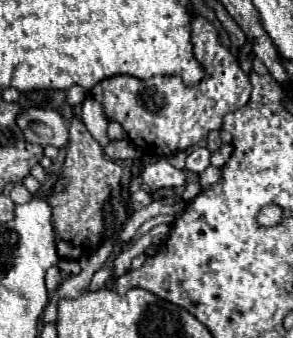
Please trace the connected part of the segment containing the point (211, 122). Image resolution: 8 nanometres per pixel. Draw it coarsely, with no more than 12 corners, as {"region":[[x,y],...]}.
{"region":[[193,23],[207,77],[119,75],[91,97],[151,155],[185,151],[247,105],[249,77]]}

